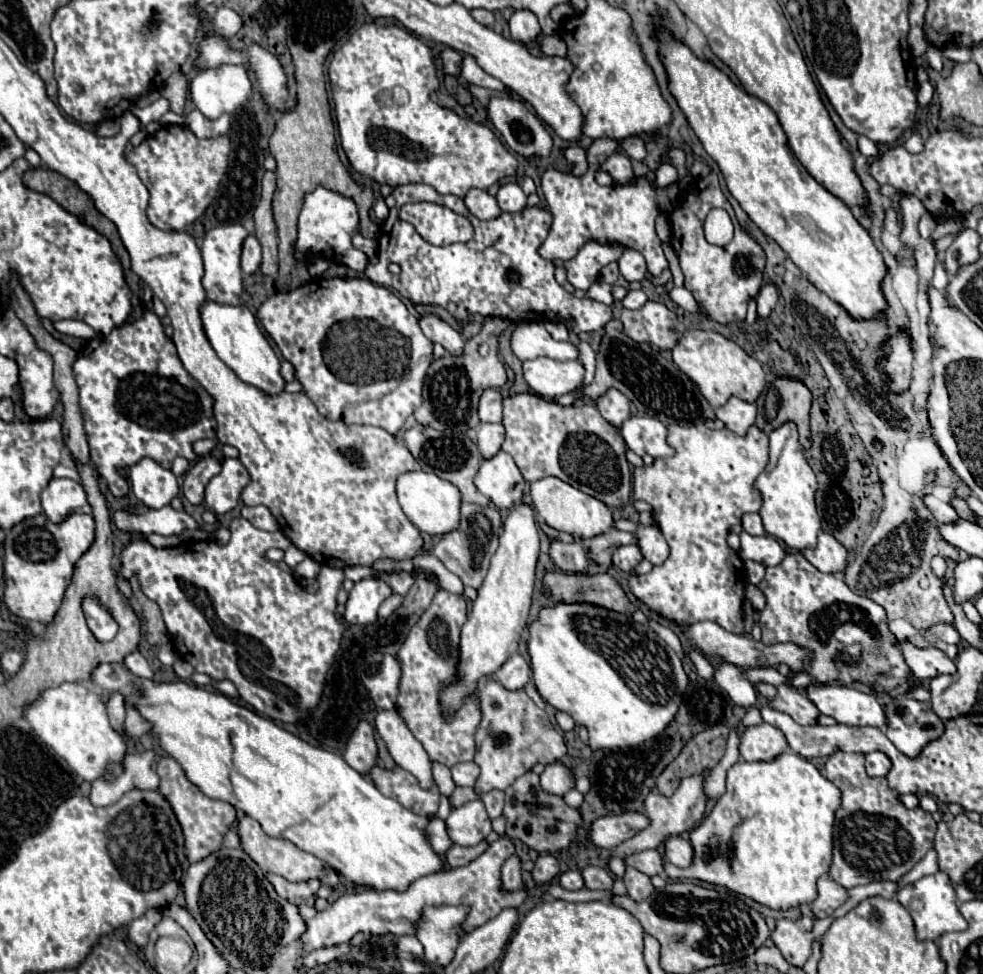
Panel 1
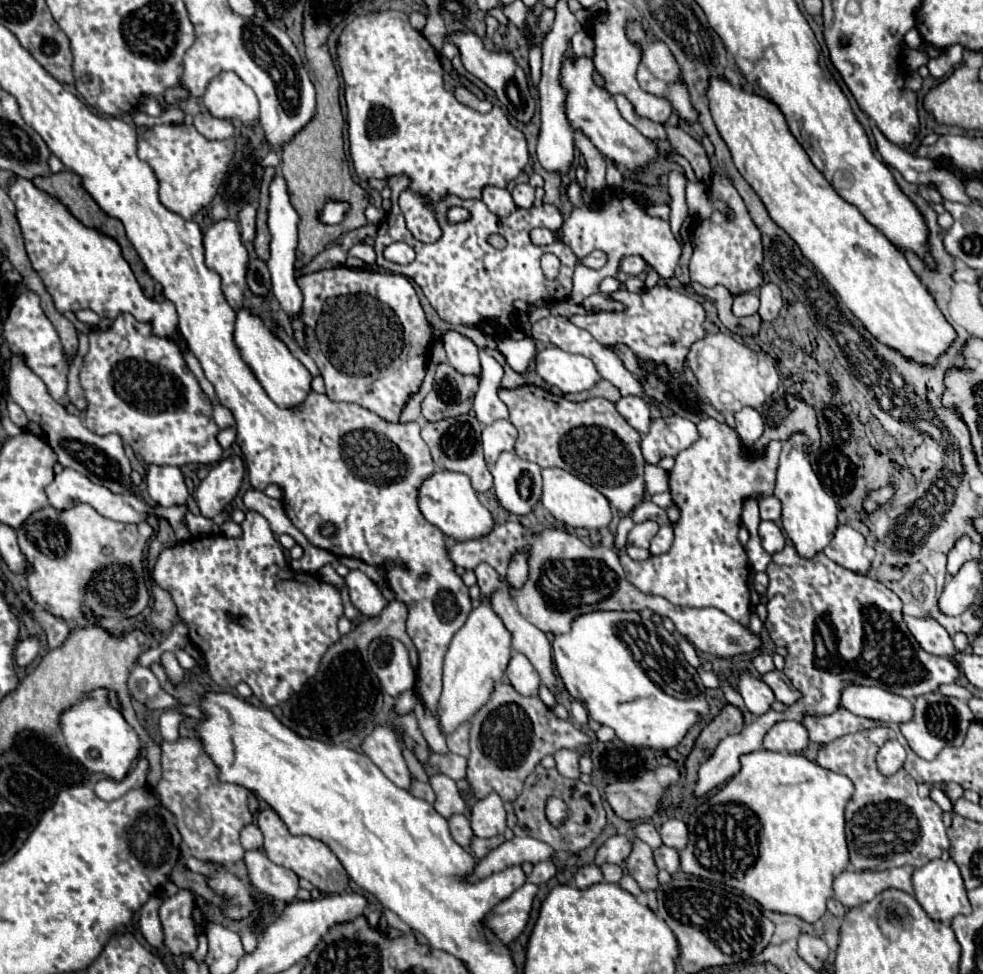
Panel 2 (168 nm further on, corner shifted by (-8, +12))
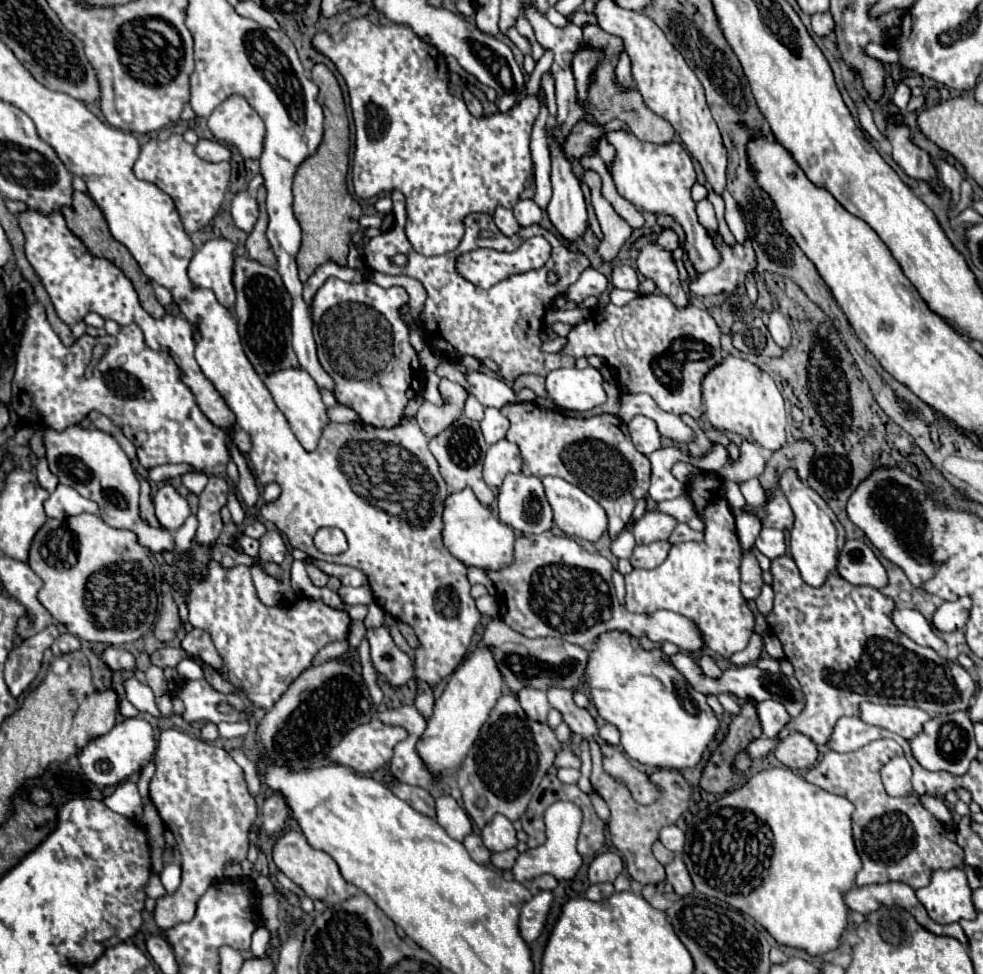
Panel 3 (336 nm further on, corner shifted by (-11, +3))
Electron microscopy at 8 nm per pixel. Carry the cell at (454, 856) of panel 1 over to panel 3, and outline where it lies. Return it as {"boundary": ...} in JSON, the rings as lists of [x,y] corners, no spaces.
{"boundary":[[[514,848],[504,850],[504,852],[494,852],[490,864],[492,864],[494,868],[500,868],[500,870],[510,870],[512,864],[514,864],[514,860],[516,860],[516,856],[518,856],[518,852],[516,852]]]}

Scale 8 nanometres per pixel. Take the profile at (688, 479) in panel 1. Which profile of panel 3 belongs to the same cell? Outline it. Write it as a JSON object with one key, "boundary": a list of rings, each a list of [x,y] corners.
{"boundary":[[[698,472],[688,480],[686,492],[694,502],[694,510],[704,522],[704,540],[674,544],[666,562],[658,568],[632,570],[628,576],[624,576],[626,608],[630,612],[644,614],[672,610],[692,618],[704,634],[706,646],[712,652],[730,658],[732,654],[744,650],[754,634],[754,614],[738,588],[742,546],[736,536],[736,520],[724,494],[722,478],[708,472]]]}

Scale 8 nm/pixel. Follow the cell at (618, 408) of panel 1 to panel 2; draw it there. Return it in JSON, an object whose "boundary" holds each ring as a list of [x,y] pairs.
{"boundary":[[[621,397],[615,403],[615,407],[635,431],[639,431],[641,435],[645,435],[649,431],[651,413],[649,413],[649,407],[645,405],[645,401],[641,401],[641,397]]]}

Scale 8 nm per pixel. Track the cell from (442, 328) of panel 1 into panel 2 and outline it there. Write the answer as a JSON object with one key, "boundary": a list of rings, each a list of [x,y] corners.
{"boundary":[[[449,331],[443,339],[447,357],[449,357],[449,365],[453,369],[457,369],[457,373],[461,375],[475,375],[481,377],[481,363],[479,363],[479,349],[475,347],[473,341],[469,341],[467,337]]]}

